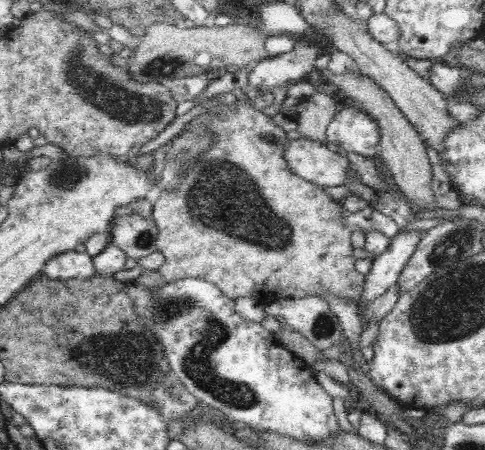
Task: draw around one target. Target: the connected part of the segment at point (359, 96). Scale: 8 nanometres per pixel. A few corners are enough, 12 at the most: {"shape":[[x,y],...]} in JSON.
{"shape":[[321,70],[380,126],[378,153],[419,212],[440,211],[417,129],[359,71]]}

